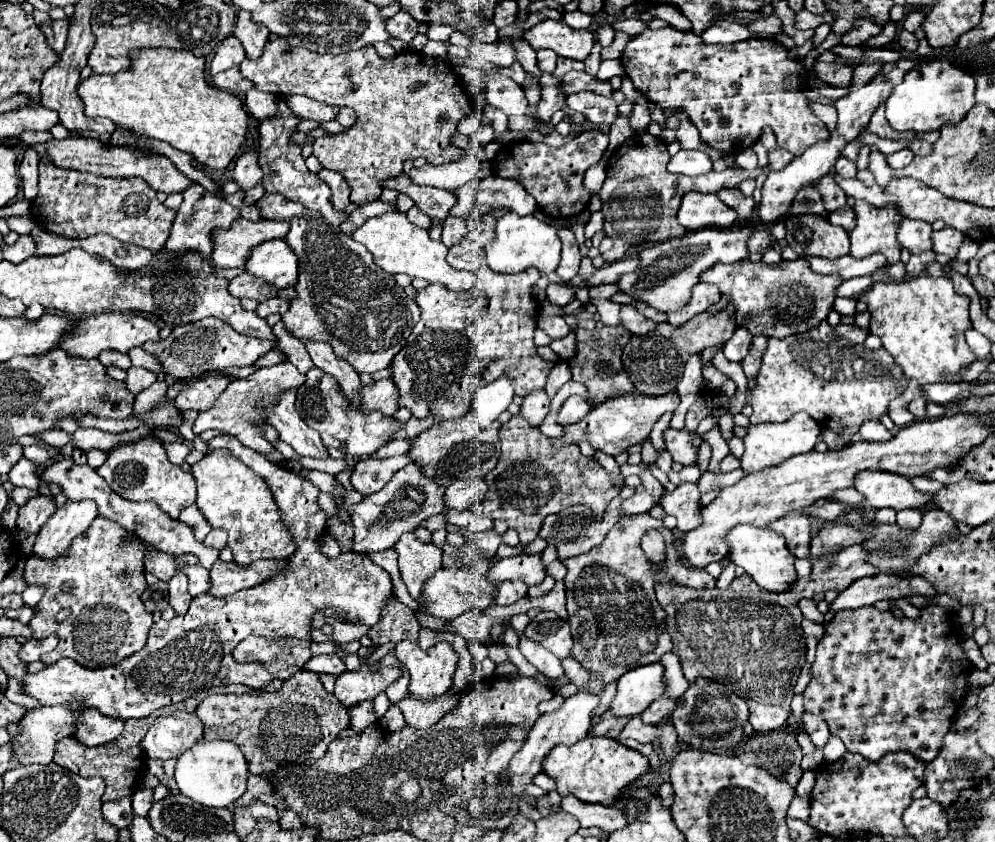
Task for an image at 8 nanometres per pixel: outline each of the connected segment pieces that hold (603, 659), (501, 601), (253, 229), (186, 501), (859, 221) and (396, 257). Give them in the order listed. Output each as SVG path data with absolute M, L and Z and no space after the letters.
M642 513L636 517L622 517L610 529L604 543L600 543L598 547L592 547L588 553L582 553L582 555L576 555L576 557L570 557L564 561L564 565L568 569L566 579L564 579L566 593L568 593L568 621L570 621L570 631L572 631L572 639L574 639L570 657L576 659L586 669L590 669L594 673L602 673L606 683L622 677L626 671L656 663L664 653L668 653L672 649L672 637L666 631L666 623L664 623L666 613L662 611L662 607L658 605L656 595L654 595L656 573L652 569L652 563L646 559L646 555L640 547L640 539L644 537L644 533L650 529L656 529L656 527L660 527L660 533L664 535L664 541L668 545L668 559L662 563L660 574L666 575L681 586L714 589L716 579L710 573L706 573L702 569L688 569L686 565L680 565L680 553L674 547L672 533L662 525L662 521L652 519L648 513Z
M502 581L496 585L492 595L494 595L496 605L510 605L510 603L526 597L526 591L528 591L528 587L522 581Z
M236 219L228 229L214 229L212 233L212 261L218 267L244 267L248 253L254 245L270 239L284 239L288 223L282 221L248 221Z
M144 437L140 441L110 449L108 459L98 467L98 473L120 497L128 501L154 501L172 519L178 519L180 511L196 501L196 479L192 473L170 463L164 445L154 437Z
M856 203L854 213L856 213L856 227L850 231L850 255L854 259L862 259L872 253L880 253L886 257L888 263L898 263L900 261L900 243L896 241L896 221L900 221L902 217L896 215L894 205L876 209L870 203Z
M390 211L382 217L368 219L352 233L352 239L362 243L374 255L376 265L380 265L388 273L406 273L428 283L438 283L448 291L470 291L476 285L476 277L470 271L458 271L446 261L448 247L442 241L430 239L428 229L410 223L406 213Z

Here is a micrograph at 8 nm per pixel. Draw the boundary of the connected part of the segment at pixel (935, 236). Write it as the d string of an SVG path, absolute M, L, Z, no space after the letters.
M944 227L942 231L932 233L932 251L934 253L944 253L950 259L954 259L962 241L964 241L964 233L956 231L952 227Z

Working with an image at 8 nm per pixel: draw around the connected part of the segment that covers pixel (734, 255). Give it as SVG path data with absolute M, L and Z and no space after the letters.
M702 229L696 233L686 233L676 237L676 241L666 241L638 253L638 267L632 273L620 275L616 287L628 293L634 301L644 303L656 311L680 311L688 301L692 287L698 283L698 277L704 269L712 267L716 261L732 263L748 257L746 239L752 229Z

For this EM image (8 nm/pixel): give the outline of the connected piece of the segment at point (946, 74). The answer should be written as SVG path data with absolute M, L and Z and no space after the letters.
M948 61L918 63L904 75L904 81L896 85L890 97L884 101L886 119L896 131L926 133L940 129L944 123L956 123L964 119L964 115L974 107L974 87L974 75L962 71Z

